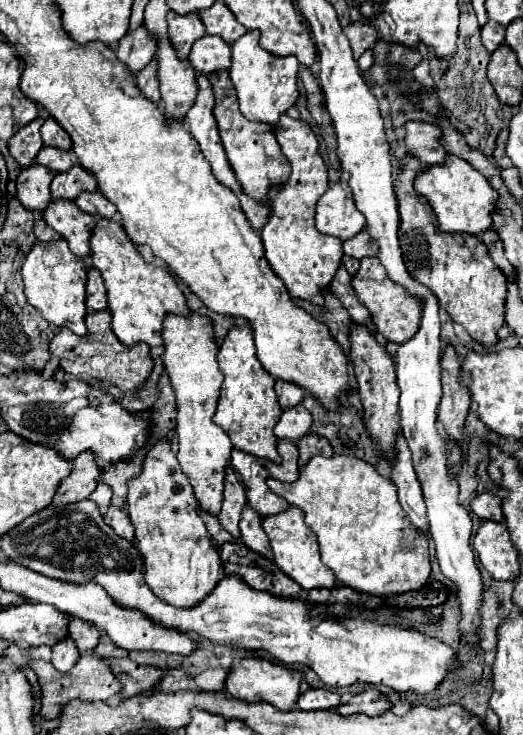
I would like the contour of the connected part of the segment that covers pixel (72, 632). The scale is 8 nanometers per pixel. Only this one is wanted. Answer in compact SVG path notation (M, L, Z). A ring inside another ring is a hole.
M71 619L67 631L69 631L69 637L77 643L79 651L93 649L99 641L97 627L93 623L87 623L87 621L81 621L81 619Z

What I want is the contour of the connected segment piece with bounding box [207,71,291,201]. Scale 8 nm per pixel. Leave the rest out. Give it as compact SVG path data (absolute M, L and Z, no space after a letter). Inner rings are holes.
M215 71L207 75L211 85L213 85L213 95L215 95L215 107L213 115L217 119L219 135L225 145L227 159L235 171L235 177L243 185L245 193L253 195L257 201L265 199L265 191L269 191L271 185L281 185L289 177L289 161L281 153L281 147L275 139L273 127L267 123L253 123L245 119L237 107L237 95L233 91L233 85L229 83L229 73L227 71Z

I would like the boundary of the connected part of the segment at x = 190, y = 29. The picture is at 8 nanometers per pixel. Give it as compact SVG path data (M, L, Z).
M175 11L167 13L167 23L169 23L169 39L177 51L179 57L189 57L191 45L205 35L205 25L201 23L199 15L187 13L187 15L177 15Z

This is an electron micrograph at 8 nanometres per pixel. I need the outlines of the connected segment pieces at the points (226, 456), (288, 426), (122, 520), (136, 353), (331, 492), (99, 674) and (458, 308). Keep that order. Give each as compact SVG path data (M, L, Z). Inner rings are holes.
M191 311L187 317L167 313L163 319L161 337L165 347L161 361L171 379L171 387L177 399L177 419L175 419L177 421L175 433L179 441L177 459L181 463L183 473L189 477L193 485L199 505L209 513L219 515L221 525L233 537L239 537L237 525L239 525L241 509L247 503L245 489L241 487L241 481L237 479L235 471L229 467L233 445L225 435L225 431L217 427L211 419L217 409L219 387L223 383L223 373L217 365L217 343L213 333L213 321L209 317L203 317L197 311ZM223 477L225 477L225 493L223 493ZM221 501L223 501L223 507L221 507Z
M295 405L283 411L279 423L275 425L275 435L279 439L297 441L301 435L307 435L311 427L311 413L303 405Z
M109 507L107 509L107 515L105 515L105 523L109 523L113 527L113 531L117 535L121 535L123 539L133 539L133 525L131 525L131 519L129 515L119 509L119 507Z
M99 311L99 313L87 313L85 315L85 325L89 331L85 337L79 337L73 331L61 327L59 333L51 341L51 355L59 357L61 367L71 375L89 375L89 377L99 379L99 381L109 381L115 387L119 387L121 391L143 387L147 375L153 369L149 345L135 343L133 347L125 347L113 335L109 323L111 323L109 311Z
M317 455L301 467L299 479L295 483L267 479L267 485L273 493L281 495L291 505L303 509L305 525L317 535L321 561L335 573L341 585L347 585L359 593L385 597L405 591L417 591L427 583L431 573L427 535L413 527L413 523L409 523L409 517L405 515L397 499L397 487L393 487L391 479L379 475L373 465L357 457L333 455L327 459Z
M97 655L81 657L69 673L59 673L49 661L43 661L43 659L29 661L29 667L35 671L35 675L39 679L39 687L41 687L41 717L43 719L57 719L61 709L73 699L91 703L91 701L103 701L107 697L117 695L117 691L121 691L121 685L117 683L115 675L109 671L107 663Z
M407 157L407 167L401 171L401 175L395 181L395 195L397 195L397 201L399 201L399 215L401 215L401 227L399 227L399 231L401 231L401 251L403 251L407 271L411 273L413 279L417 279L419 283L427 285L433 291L433 295L439 299L439 305L451 315L451 319L455 323L463 325L463 329L473 337L473 341L477 341L485 347L493 347L499 341L497 331L505 323L507 277L493 263L485 243L479 237L469 235L469 233L443 233L437 227L437 219L433 215L433 209L427 205L427 199L421 197L413 189L413 179L419 171L421 171L421 163L413 157Z

